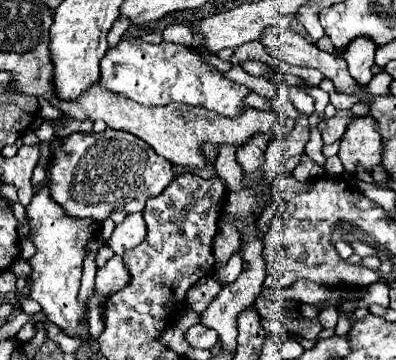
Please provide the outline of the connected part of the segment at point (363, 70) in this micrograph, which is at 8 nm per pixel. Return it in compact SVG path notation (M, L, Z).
M358 37L348 45L344 59L348 61L348 73L356 83L366 85L372 79L370 69L374 65L374 53L376 53L376 45L364 37Z

